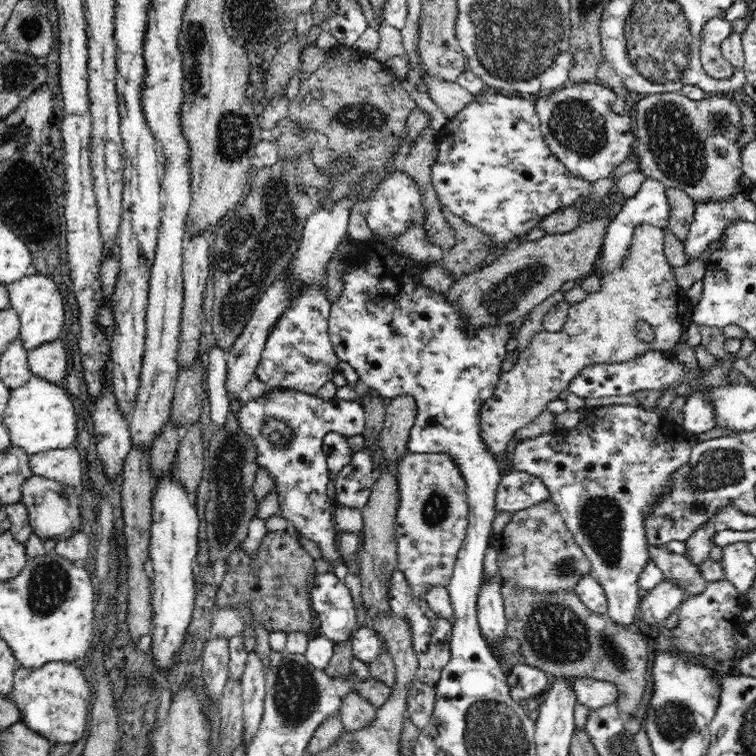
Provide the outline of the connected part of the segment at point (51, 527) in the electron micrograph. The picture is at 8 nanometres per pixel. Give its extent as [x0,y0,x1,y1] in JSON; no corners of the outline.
[20,474,81,542]

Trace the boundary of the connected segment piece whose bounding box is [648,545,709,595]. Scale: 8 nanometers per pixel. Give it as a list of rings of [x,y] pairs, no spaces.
[[[648,546],[650,562],[658,566],[663,578],[684,587],[690,595],[701,593],[709,583],[701,574],[701,569],[692,565],[683,554],[669,552],[665,546]]]

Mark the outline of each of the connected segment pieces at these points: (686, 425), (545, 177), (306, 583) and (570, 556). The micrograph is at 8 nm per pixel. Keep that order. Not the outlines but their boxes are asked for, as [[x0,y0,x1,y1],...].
[[682,391,717,434],[431,90,592,251],[216,531,316,634],[496,500,592,592]]

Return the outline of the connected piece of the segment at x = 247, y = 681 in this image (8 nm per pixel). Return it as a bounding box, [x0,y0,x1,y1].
[241,651,264,750]

